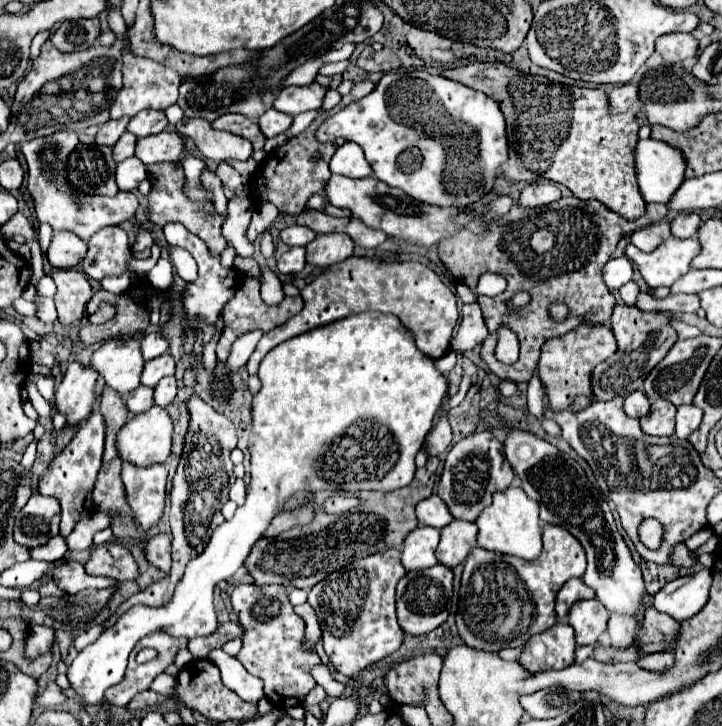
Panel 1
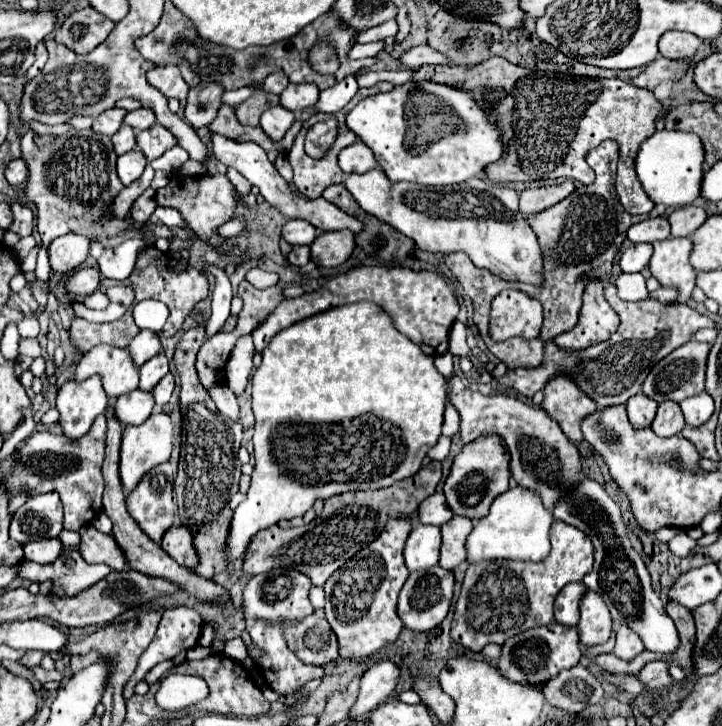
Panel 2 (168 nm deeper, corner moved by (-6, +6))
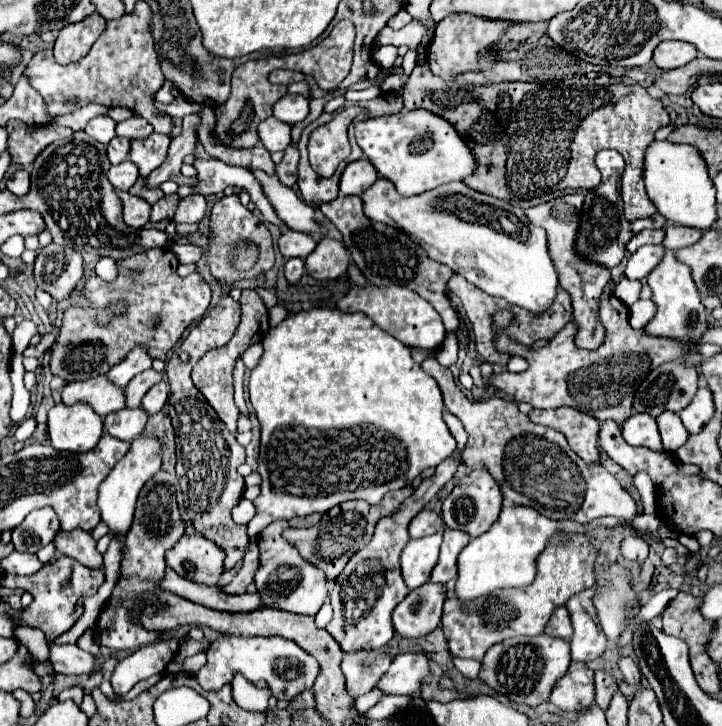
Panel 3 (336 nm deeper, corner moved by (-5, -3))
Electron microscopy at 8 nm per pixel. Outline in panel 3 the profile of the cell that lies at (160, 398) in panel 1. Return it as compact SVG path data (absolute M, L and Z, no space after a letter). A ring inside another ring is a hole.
M159 382L159 384L155 384L155 386L145 394L141 406L143 406L143 410L147 410L149 414L157 414L157 412L161 412L161 408L165 406L167 398L169 398L169 384L167 384L167 382Z

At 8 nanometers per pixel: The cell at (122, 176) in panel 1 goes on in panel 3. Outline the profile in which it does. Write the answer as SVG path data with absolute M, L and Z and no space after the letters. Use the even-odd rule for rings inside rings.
M125 160L117 166L111 166L111 170L107 172L107 178L117 190L129 190L139 178L139 168L131 160Z

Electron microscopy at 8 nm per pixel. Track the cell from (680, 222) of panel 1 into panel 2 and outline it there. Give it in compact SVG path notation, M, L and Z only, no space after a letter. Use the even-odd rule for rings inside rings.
M682 207L682 209L674 209L668 217L670 221L670 229L674 237L690 237L704 221L706 221L706 211L702 207Z

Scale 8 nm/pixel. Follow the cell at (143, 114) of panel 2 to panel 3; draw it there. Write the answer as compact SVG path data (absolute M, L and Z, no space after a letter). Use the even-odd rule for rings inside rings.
M133 116L125 122L119 122L117 124L117 134L123 136L123 138L129 138L129 140L135 140L135 138L145 138L153 132L151 124L147 120L143 120L141 116Z

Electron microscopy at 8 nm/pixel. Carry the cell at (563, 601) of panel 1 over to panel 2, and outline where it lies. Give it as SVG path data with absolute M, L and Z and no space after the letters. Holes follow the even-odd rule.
M568 583L560 595L556 597L554 603L554 619L556 623L574 627L578 625L578 603L580 603L580 595L586 591L586 587L582 583Z

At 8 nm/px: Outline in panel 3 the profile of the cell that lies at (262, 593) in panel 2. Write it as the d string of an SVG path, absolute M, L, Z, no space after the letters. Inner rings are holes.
M311 514L305 518L293 518L287 522L273 522L267 530L259 534L257 544L261 550L261 568L255 574L255 584L263 600L263 606L279 608L285 612L295 612L295 614L317 614L321 604L327 600L327 584L325 584L323 572L307 564L291 544L281 540L281 532L285 528L307 528L317 524L319 518L321 518L319 514Z

